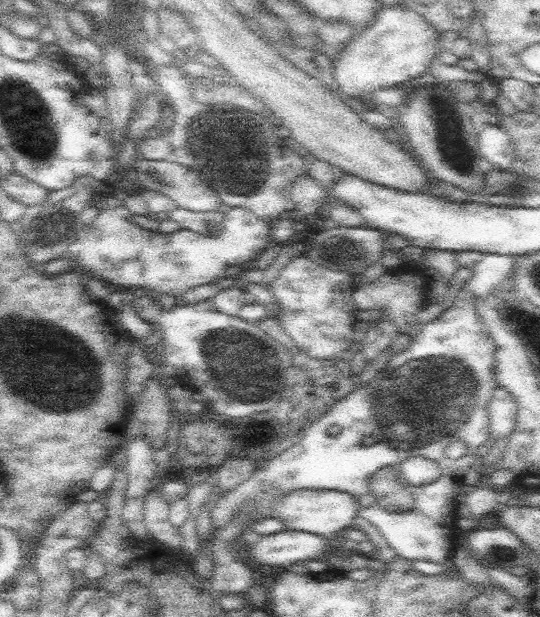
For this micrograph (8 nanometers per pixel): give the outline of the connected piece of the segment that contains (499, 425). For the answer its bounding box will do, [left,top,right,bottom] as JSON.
[489,387,517,442]

